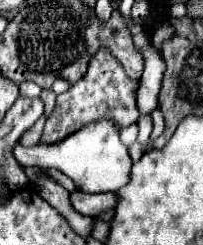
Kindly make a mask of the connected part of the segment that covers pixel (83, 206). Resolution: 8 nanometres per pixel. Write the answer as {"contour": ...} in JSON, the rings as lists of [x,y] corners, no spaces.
{"contour":[[[73,191],[71,193],[71,203],[75,211],[89,215],[89,217],[99,217],[103,211],[115,209],[115,193],[85,193],[85,191]]]}

